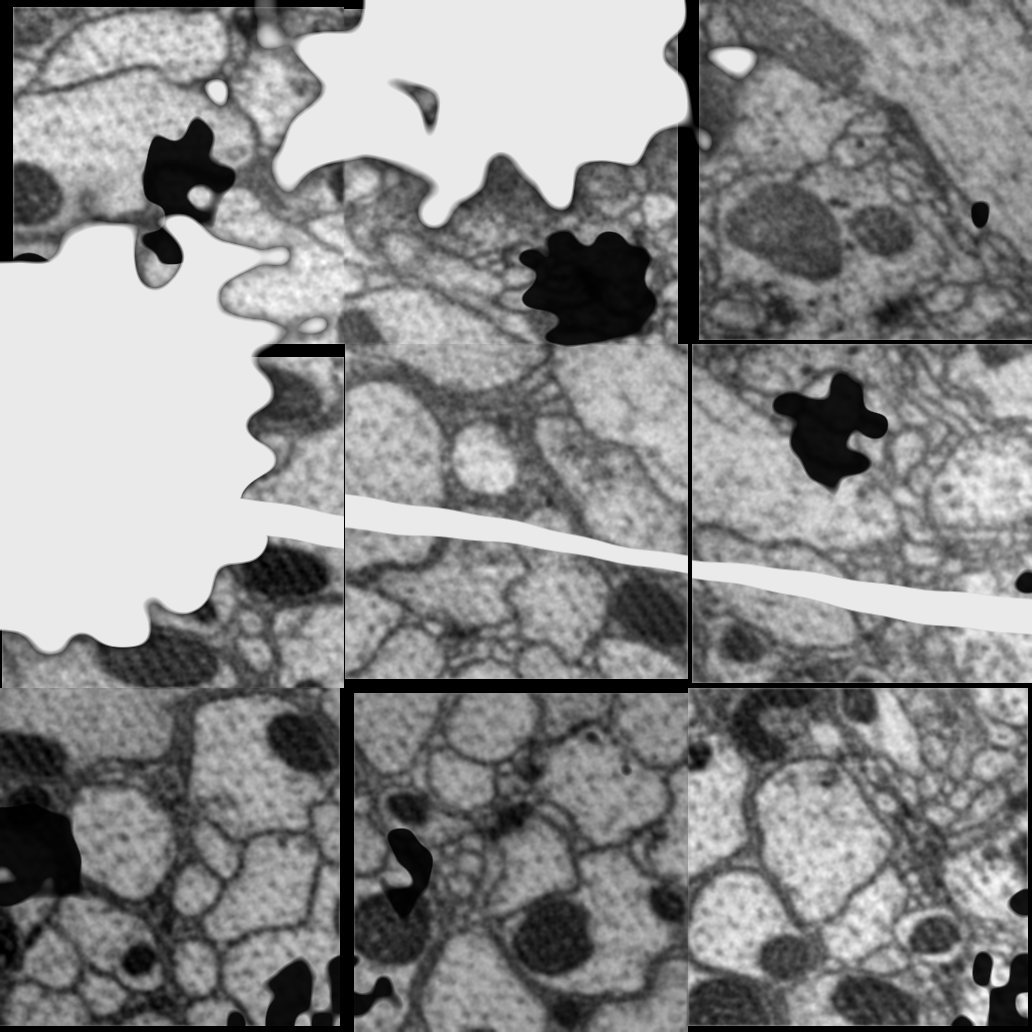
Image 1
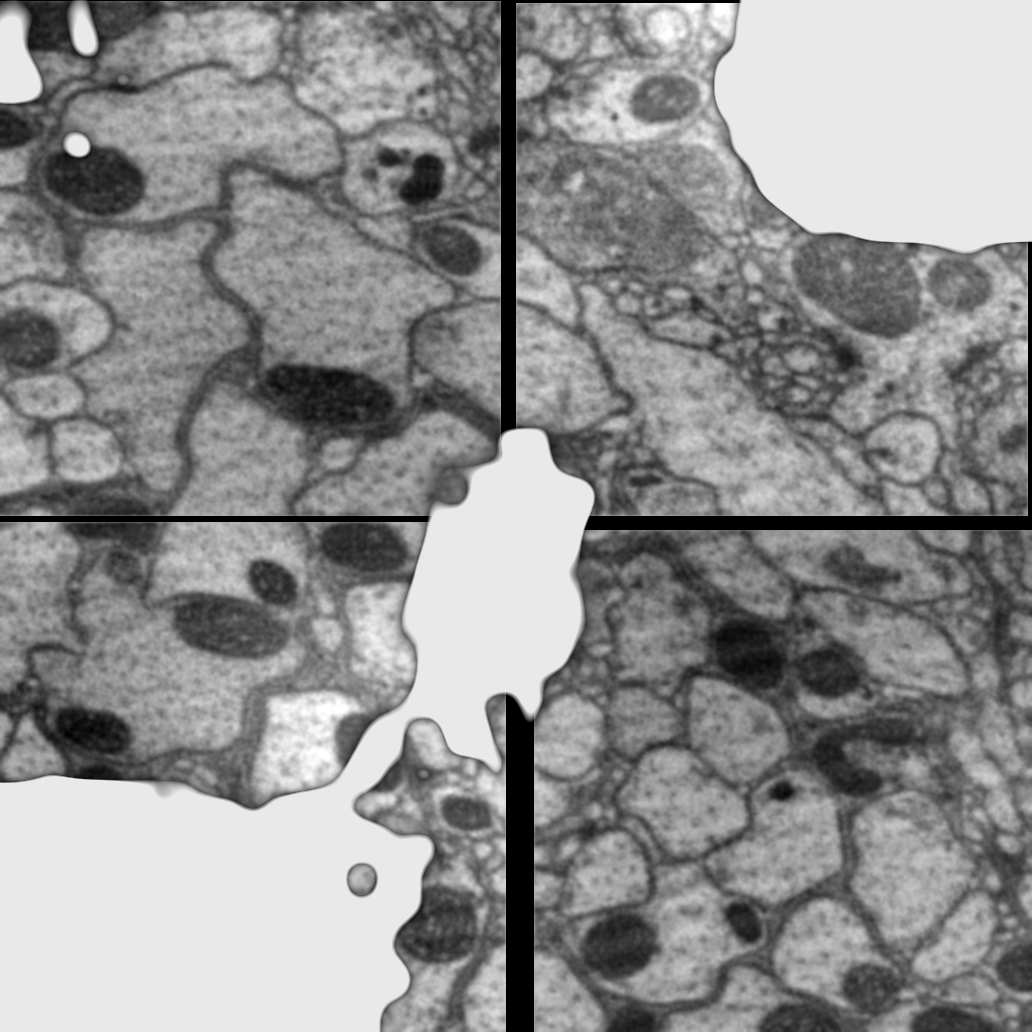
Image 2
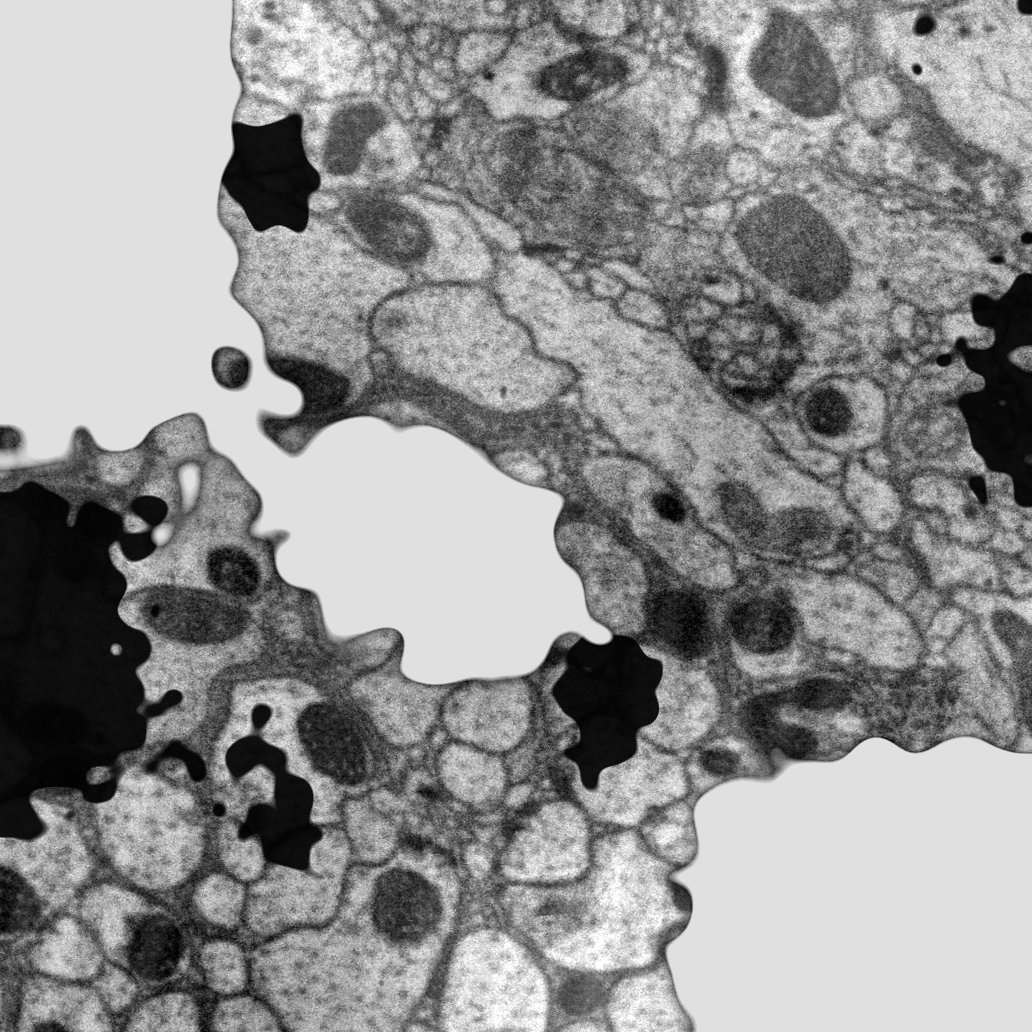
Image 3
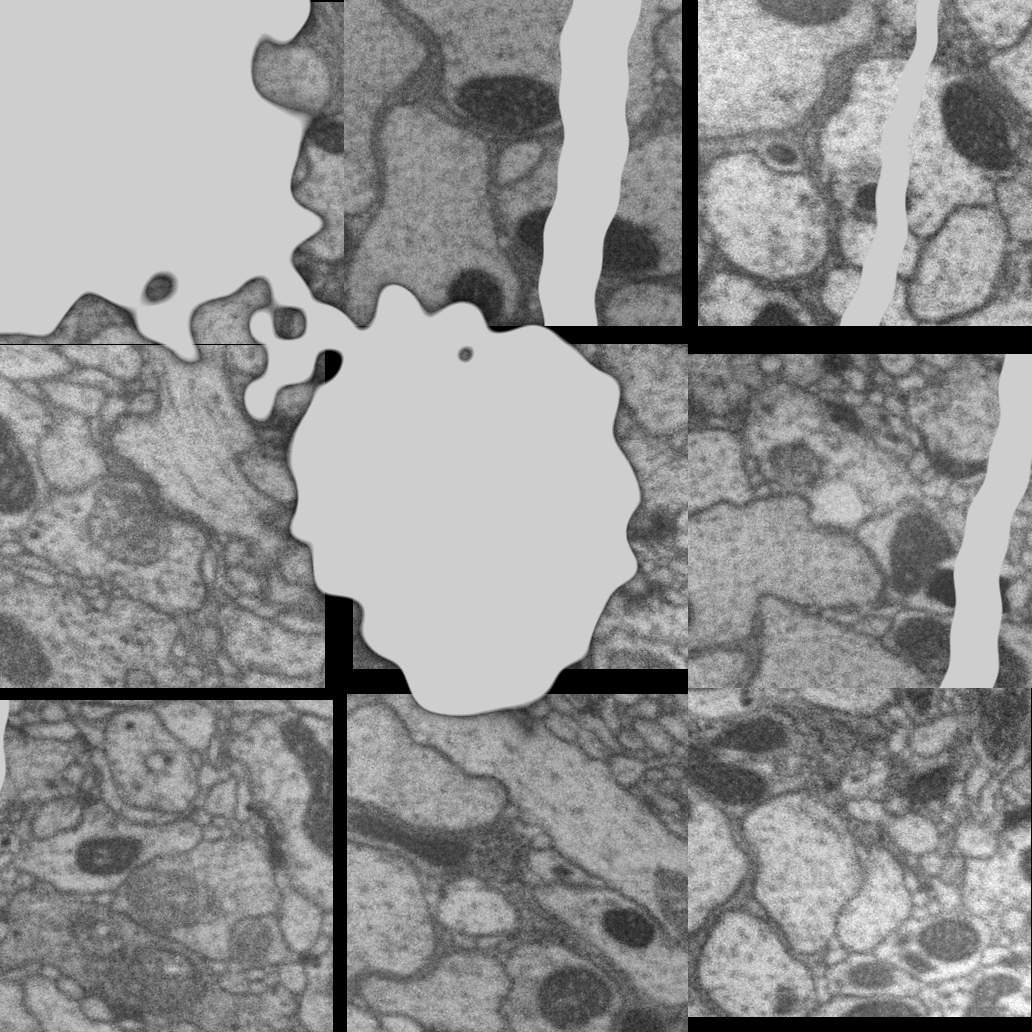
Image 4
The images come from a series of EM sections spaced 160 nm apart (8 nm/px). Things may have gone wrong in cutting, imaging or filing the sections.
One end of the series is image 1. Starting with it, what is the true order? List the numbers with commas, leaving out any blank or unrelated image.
1, 2, 3, 4

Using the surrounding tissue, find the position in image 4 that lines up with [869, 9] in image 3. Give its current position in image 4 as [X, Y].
[69, 407]

